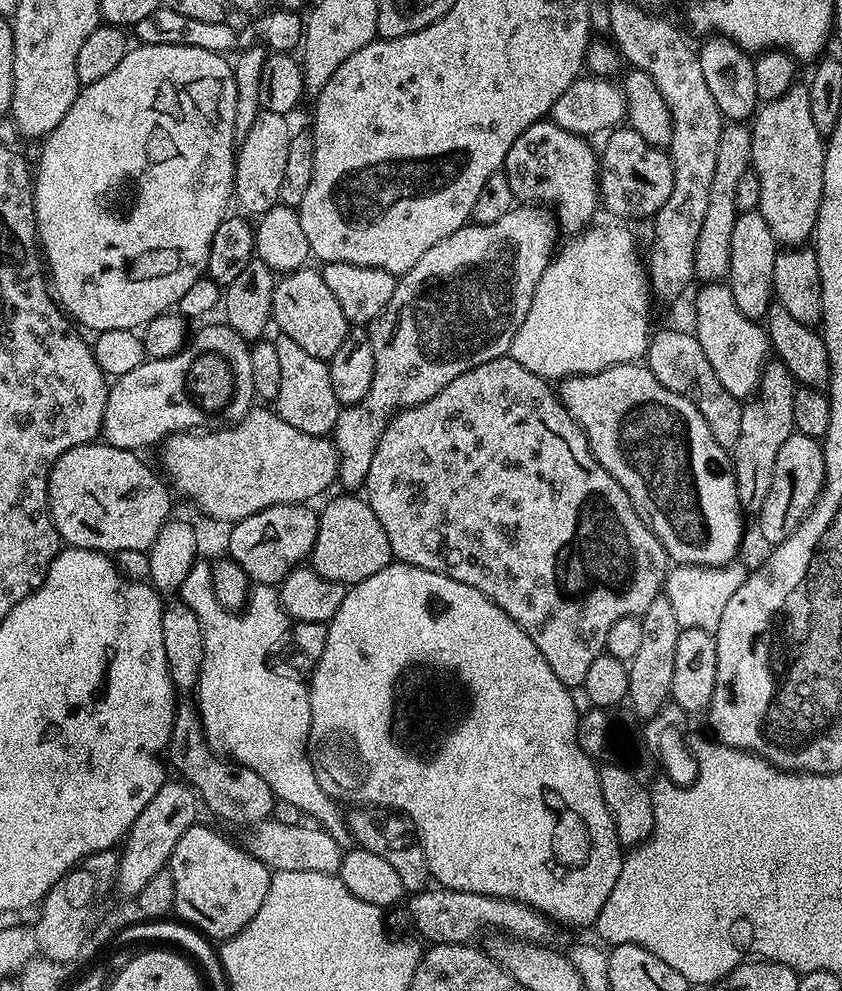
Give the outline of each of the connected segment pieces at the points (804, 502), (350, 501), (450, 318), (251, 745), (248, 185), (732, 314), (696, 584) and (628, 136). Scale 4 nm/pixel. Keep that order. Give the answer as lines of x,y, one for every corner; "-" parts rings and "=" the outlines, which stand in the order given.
793,431
786,442
778,449
778,456
774,458
774,478
770,486
770,494
766,494
766,500
762,502
762,510
758,514
760,520
760,536
768,543
768,546
781,544
808,516
808,511
814,506
814,502
824,489
824,450
821,441
815,436
807,436
801,432
=
340,494
323,509
319,509
318,534
314,538
314,546
310,557
310,566
322,578
335,584
351,586
370,578
370,574
378,574
387,564
393,563
390,550
390,538
386,538
386,530
382,530
382,522
374,510
370,510
367,499
356,494
=
516,206
498,218
498,222
469,222
454,230
450,238
442,238
442,242
430,246
430,250
397,279
394,298
386,302
386,310
382,310
368,328
370,346
374,346
374,382
370,382
370,390
362,402
341,407
338,422
330,433
340,453
338,484
344,487
341,489
363,489
370,458
374,458
384,427
399,409
418,406
434,398
438,390
450,386
458,374
466,374
466,370
482,366
482,362
511,353
514,334
518,334
518,326
522,326
526,310
530,310
534,290
538,290
538,278
542,278
546,266
554,259
552,247
556,236
553,217
543,207
=
196,562
189,573
186,574
185,581
180,585
178,596
183,601
184,607
189,608
197,615
198,622
201,624
201,629
204,631
204,657
202,658
202,670
200,671
200,680
194,689
194,703
197,712
200,713
200,721
204,727
204,737
208,739
208,746
213,752
219,754
221,757
227,758
229,761
237,760
238,763
244,767
251,775
262,778
262,782
266,782
266,786
270,786
273,797
277,801
280,800
284,804
289,804
292,808
297,808
304,816
309,816
309,821
315,822
319,827
323,828
325,832
330,834
330,838
334,838
334,842
338,842
341,846
348,846
352,844
352,835
348,829
348,822
345,813
342,811
341,805
330,799
326,794
326,790
322,790
322,786
318,786
318,778
314,778
314,766
308,757
308,735
310,734
310,694
308,693
309,685
304,684
300,680
295,680
292,676
279,676
276,672
271,672
268,669
268,651
279,642
280,639
285,639
286,633
290,628
290,617
286,611
285,605
282,603
282,596
276,593
277,589
271,584
256,584
251,589
247,604
242,611
237,614
235,611
228,611
224,609
218,602
214,594
214,586
212,585
212,569
208,564
204,565
202,562
=
260,111
254,126
239,141
236,148
236,173
234,174
234,200
245,208
245,213
259,214
280,203
278,190
286,171
286,154
290,150
293,133
288,132
288,116
=
706,282
700,286
696,296
696,328
694,334
706,353
718,382
734,394
734,398
744,402
755,397
760,384
760,375
770,360
768,333
757,321
746,318
732,297
732,291
724,282
=
740,560
723,564
721,567
694,567
675,565
665,576
664,595
673,607
674,618
680,628
706,629
714,632
721,621
731,595
745,582
749,569
=
617,126
607,133
604,152
598,156
598,179
602,208
624,220
644,220
655,217
670,190
674,188
674,166
665,149
650,146
642,134
627,126

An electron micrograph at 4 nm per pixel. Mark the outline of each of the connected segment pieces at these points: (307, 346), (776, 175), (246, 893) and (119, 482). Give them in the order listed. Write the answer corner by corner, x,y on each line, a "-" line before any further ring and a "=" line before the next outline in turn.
312,266
285,272
277,279
272,303
272,324
280,327
279,335
291,338
297,346
302,346
310,358
325,362
331,360
338,346
342,346
350,327
330,286
326,286
320,271
315,267
312,269
=
796,82
782,98
759,105
750,124
752,130
751,171
760,183
760,207
777,245
804,246
813,239
822,202
825,137
814,126
808,89
=
203,822
192,824
182,838
178,838
172,857
168,859
167,871
174,878
175,915
216,942
238,934
250,918
258,914
258,906
266,899
266,890
270,890
273,878
273,873
261,860
240,850
238,845
231,844
=
103,442
72,447
59,456
48,479
48,505
52,524
65,545
78,549
94,549
95,552
105,554
143,553
149,550
159,530
171,515
171,491
165,481
154,475
137,456
139,455
131,449
114,447

